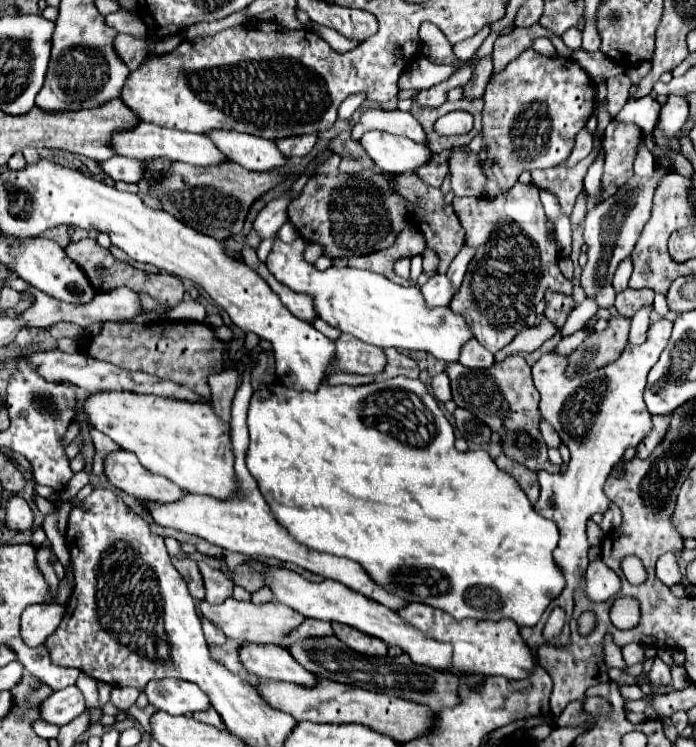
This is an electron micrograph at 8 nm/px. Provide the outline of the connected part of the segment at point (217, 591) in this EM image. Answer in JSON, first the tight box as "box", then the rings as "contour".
{"box":[198,561,232,605],"contour":[[[204,561],[198,563],[198,569],[204,579],[206,601],[210,601],[212,605],[218,605],[232,595],[232,585],[230,585],[230,581],[226,581],[226,575],[220,569],[214,569]]]}

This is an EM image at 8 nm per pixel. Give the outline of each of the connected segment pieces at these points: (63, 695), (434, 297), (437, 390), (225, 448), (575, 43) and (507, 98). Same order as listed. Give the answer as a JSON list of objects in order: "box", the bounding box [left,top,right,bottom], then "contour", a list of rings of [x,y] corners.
[{"box":[42,685,84,725],"contour":[[[76,685],[66,687],[62,691],[54,691],[44,703],[42,703],[42,719],[54,725],[66,725],[74,717],[78,717],[84,711],[84,695]]]},{"box":[420,275,454,307],"contour":[[[434,275],[428,279],[428,283],[424,287],[420,287],[422,295],[426,297],[428,305],[440,307],[440,305],[448,305],[452,295],[454,295],[454,287],[450,283],[450,279],[446,275]]]},{"box":[432,373,450,403],"contour":[[[440,373],[440,375],[432,377],[432,393],[442,403],[450,401],[450,379],[446,377],[446,373]]]},{"box":[84,393,238,501],"contour":[[[98,393],[86,399],[84,413],[90,425],[122,449],[132,451],[146,469],[168,477],[188,493],[226,501],[238,491],[234,477],[234,453],[230,447],[230,423],[216,417],[212,405],[188,405],[164,397],[136,393]]]},{"box":[562,27,582,49],"contour":[[[572,27],[572,29],[568,29],[568,31],[562,35],[562,41],[564,41],[570,49],[578,49],[578,47],[582,45],[582,33],[580,33],[576,27]]]},{"box":[482,49,594,199],"contour":[[[526,49],[518,59],[510,61],[502,73],[492,73],[482,99],[482,137],[488,151],[482,163],[486,175],[484,195],[492,199],[506,193],[524,171],[548,169],[568,159],[576,133],[586,125],[594,111],[594,83],[574,59],[546,57],[534,49]]]}]

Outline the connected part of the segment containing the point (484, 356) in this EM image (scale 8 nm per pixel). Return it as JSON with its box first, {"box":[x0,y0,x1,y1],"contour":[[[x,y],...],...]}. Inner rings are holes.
{"box":[458,339,494,369],"contour":[[[474,339],[470,341],[470,345],[466,345],[466,349],[462,349],[458,363],[470,369],[488,369],[494,365],[494,355],[482,345],[478,345],[478,341]]]}

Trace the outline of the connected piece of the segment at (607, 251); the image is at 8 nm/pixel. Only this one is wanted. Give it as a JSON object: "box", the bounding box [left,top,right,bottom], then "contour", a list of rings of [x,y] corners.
{"box":[580,155,674,309],"contour":[[[666,155],[656,157],[656,169],[652,177],[636,177],[630,183],[624,183],[610,199],[606,199],[602,205],[596,205],[588,211],[586,227],[584,227],[584,241],[588,245],[588,263],[582,269],[580,285],[586,297],[594,299],[600,309],[610,309],[614,305],[614,297],[616,297],[612,285],[614,271],[618,263],[624,257],[630,257],[630,253],[634,251],[638,237],[650,219],[654,191],[658,189],[662,177],[670,171],[674,171],[672,159]]]}

